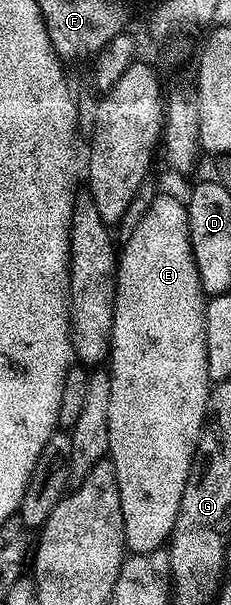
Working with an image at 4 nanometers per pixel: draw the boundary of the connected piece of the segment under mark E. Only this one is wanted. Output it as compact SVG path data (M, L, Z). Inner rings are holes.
M158 195L154 203L150 203L150 211L142 215L142 223L127 234L128 241L118 253L116 267L116 302L114 303L114 327L112 328L112 352L110 364L106 372L110 379L110 411L108 412L108 457L114 463L114 471L118 475L118 491L122 503L122 523L124 524L124 543L132 553L149 553L167 546L169 537L174 531L174 523L178 519L178 507L182 503L182 491L188 482L192 470L192 460L196 457L196 444L200 438L200 428L206 415L206 399L210 382L208 380L208 364L206 363L206 315L204 306L206 294L196 260L192 254L192 244L188 234L188 206L176 197Z

